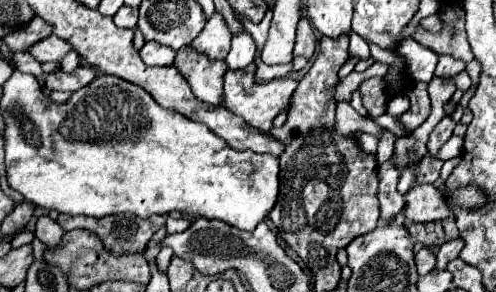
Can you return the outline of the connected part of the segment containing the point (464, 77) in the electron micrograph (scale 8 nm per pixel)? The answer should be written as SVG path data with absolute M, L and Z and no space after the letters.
M462 70L462 72L456 74L456 76L444 76L442 80L444 80L444 82L454 82L456 88L460 88L460 90L468 90L470 84L472 84L472 80L470 80L470 76L468 76L466 70Z

